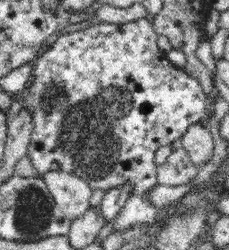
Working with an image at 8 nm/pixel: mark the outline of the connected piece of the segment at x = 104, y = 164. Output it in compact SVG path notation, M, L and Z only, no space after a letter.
M147 18L122 25L110 22L93 23L87 29L63 34L51 46L46 47L32 62L33 69L30 83L28 83L26 90L16 96L19 101L22 101L22 109L28 110L32 114L32 133L30 135L30 145L28 145L27 155L40 175L54 170L68 172L85 179L92 188L92 191L98 189L106 192L112 188L121 188L126 184L130 186L131 193L127 203L112 223L113 231L116 232L124 232L135 226L142 225L147 229L148 233L151 233L160 223L160 218L163 216L165 210L154 206L152 200L150 200L151 189L159 184L157 182L158 163L155 162L156 152L164 146L170 146L181 137L192 123L202 122L202 119L208 113L208 103L210 103L208 93L205 92L200 82L188 75L188 72L184 71L183 68L177 68L170 63L165 52L157 44L157 36L153 24Z

